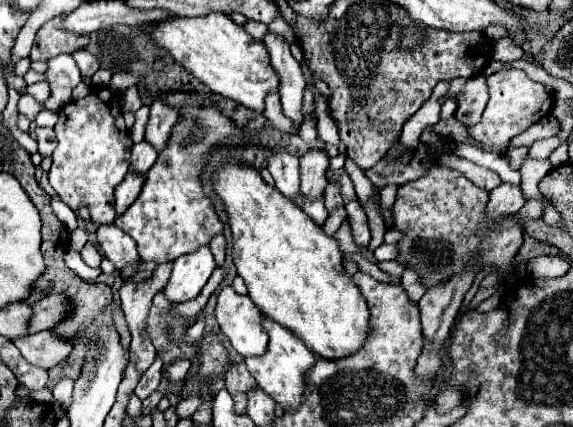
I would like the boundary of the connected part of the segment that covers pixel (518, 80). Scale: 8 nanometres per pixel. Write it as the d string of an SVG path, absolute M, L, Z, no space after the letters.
M501 69L487 77L487 85L489 85L489 103L483 111L481 121L469 129L469 135L489 147L505 149L511 137L523 133L551 111L553 95L545 89L543 83L531 81L521 69Z

